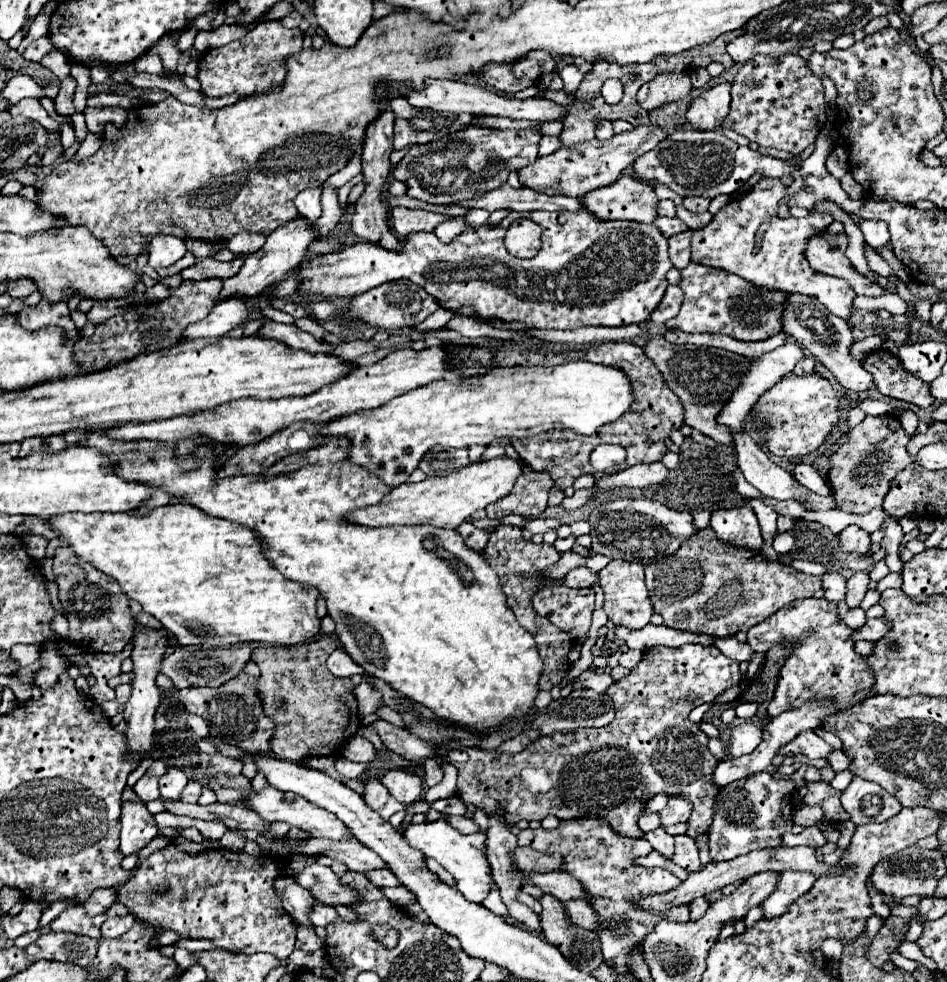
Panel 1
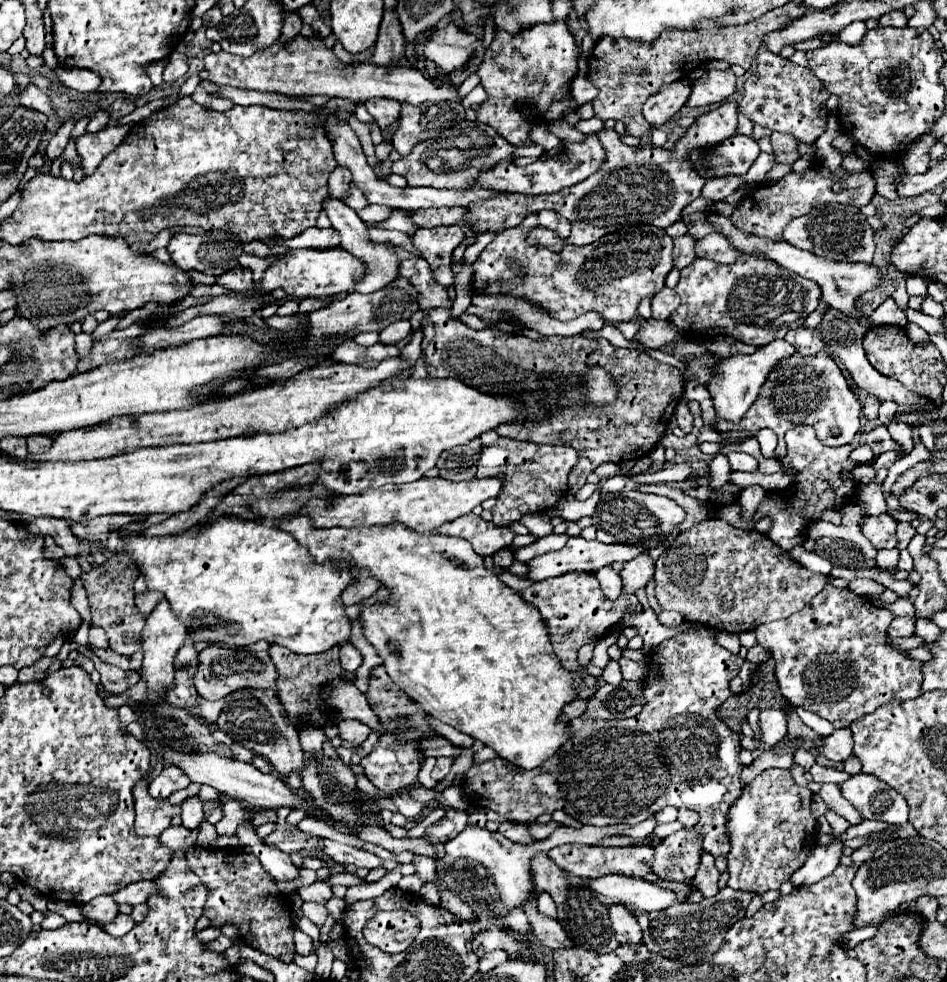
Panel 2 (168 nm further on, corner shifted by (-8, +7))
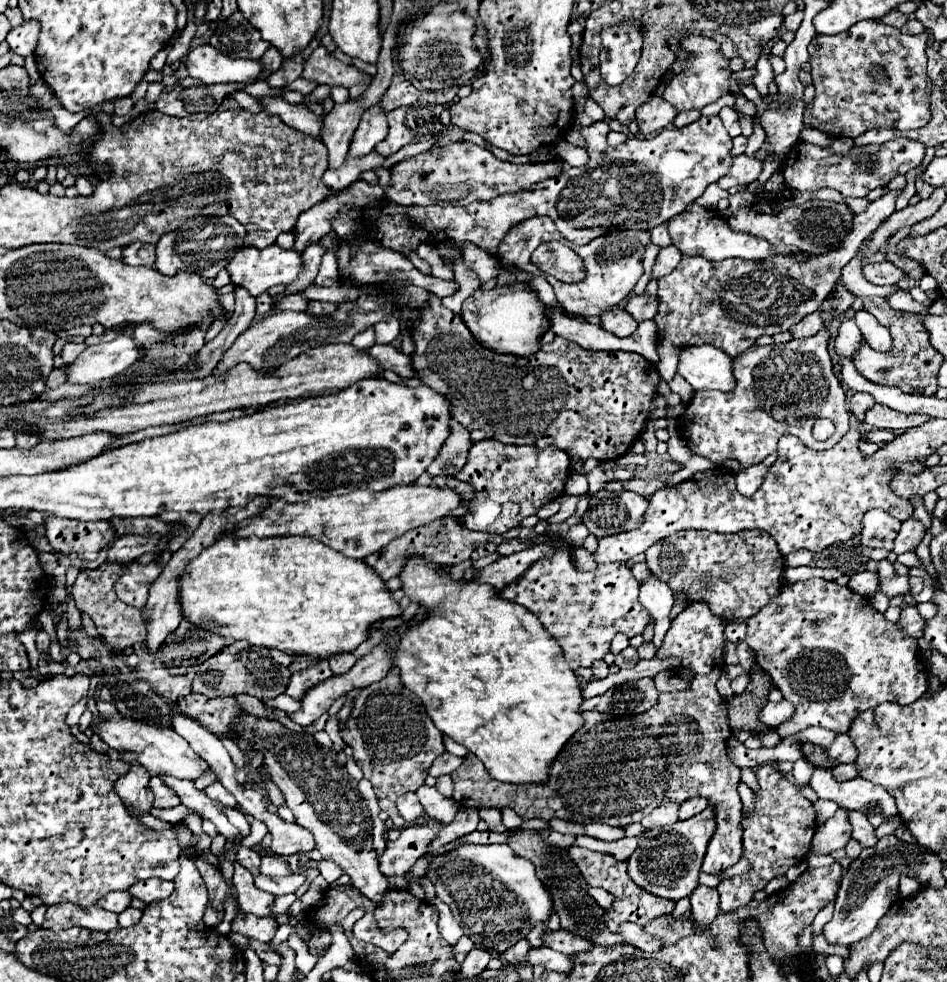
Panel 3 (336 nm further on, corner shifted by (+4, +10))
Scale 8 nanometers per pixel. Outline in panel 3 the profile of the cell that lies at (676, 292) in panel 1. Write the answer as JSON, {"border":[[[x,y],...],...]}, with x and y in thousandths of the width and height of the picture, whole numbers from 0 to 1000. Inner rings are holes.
{"border":[[[675,299],[675,301],[668,301],[660,316],[673,326],[673,328],[679,328],[679,326],[687,326],[692,320],[694,320],[694,314],[696,314],[698,305],[696,301],[690,301],[690,299]]]}

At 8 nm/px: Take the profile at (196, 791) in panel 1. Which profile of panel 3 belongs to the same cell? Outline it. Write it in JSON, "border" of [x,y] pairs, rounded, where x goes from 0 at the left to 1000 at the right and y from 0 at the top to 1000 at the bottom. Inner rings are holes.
{"border":[[[231,795],[220,800],[215,805],[224,815],[232,816],[238,821],[247,823],[250,820],[246,809],[240,805]]]}

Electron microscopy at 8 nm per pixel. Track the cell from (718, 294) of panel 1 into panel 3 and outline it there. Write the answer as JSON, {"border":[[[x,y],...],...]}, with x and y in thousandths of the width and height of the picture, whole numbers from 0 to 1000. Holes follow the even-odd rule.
{"border":[[[937,193],[930,202],[922,204],[913,216],[903,218],[901,234],[892,242],[888,255],[878,259],[856,261],[854,267],[842,267],[831,261],[818,261],[804,267],[782,263],[768,263],[753,267],[740,261],[721,261],[717,271],[696,285],[698,312],[690,324],[694,330],[694,358],[698,365],[696,381],[702,389],[713,383],[715,365],[713,356],[725,352],[751,350],[768,356],[768,360],[782,363],[795,352],[801,342],[816,342],[833,336],[848,322],[861,318],[867,308],[878,299],[888,281],[888,273],[903,261],[909,246],[946,215],[947,200],[951,193]]]}

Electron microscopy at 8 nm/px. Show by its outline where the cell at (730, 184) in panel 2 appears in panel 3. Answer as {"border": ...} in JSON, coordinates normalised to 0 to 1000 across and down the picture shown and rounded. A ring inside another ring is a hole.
{"border":[[[782,157],[778,161],[774,161],[770,175],[757,183],[757,189],[763,193],[770,193],[780,187],[791,187],[791,185],[799,183],[799,179],[804,177],[804,171],[806,171],[806,167],[799,165],[799,161],[789,161],[787,157]]]}

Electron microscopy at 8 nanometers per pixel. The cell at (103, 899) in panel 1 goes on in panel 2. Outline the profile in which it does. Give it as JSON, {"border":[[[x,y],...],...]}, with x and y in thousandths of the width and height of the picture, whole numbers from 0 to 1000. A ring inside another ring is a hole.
{"border":[[[145,897],[128,907],[124,907],[119,911],[119,915],[128,922],[128,920],[138,920],[138,922],[145,922],[145,920],[153,920],[159,911],[168,909],[168,905],[164,903],[162,897]]]}

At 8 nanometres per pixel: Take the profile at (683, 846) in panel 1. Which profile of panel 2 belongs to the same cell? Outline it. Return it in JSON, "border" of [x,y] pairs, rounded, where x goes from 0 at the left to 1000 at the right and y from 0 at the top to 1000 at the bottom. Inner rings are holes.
{"border":[[[742,869],[740,873],[740,883],[736,887],[736,893],[732,895],[732,901],[742,909],[742,913],[753,913],[759,909],[759,887],[755,885],[755,877],[753,873],[749,873],[749,869]]]}

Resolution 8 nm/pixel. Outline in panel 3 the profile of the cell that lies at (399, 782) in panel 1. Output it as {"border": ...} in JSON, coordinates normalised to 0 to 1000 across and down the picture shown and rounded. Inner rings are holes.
{"border":[[[445,800],[440,807],[442,817],[449,823],[449,829],[459,833],[466,839],[474,839],[480,833],[480,827],[485,823],[485,819],[478,813],[470,813],[468,809],[464,809],[464,804],[457,800]]]}

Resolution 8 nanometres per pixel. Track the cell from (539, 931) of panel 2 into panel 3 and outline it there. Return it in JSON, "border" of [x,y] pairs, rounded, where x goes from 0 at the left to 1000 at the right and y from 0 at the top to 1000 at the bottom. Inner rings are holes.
{"border":[[[576,947],[571,953],[573,961],[592,969],[592,971],[609,971],[614,967],[622,967],[622,963],[626,963],[624,959],[618,959],[616,955],[609,955],[607,951],[601,951],[597,947]]]}

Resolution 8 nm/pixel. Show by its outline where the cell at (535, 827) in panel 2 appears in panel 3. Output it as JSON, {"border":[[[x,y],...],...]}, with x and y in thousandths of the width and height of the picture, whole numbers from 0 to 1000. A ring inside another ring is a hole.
{"border":[[[529,825],[531,827],[531,839],[533,839],[533,843],[537,843],[537,845],[546,845],[546,843],[550,843],[550,839],[554,837],[552,833],[548,833],[548,829],[544,827],[544,825]]]}

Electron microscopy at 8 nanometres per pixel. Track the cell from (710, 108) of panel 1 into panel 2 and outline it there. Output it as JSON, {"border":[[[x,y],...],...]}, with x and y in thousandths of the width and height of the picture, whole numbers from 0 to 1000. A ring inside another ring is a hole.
{"border":[[[763,105],[759,111],[740,117],[711,148],[711,152],[664,150],[652,140],[647,131],[639,129],[628,135],[635,140],[635,148],[639,148],[639,166],[635,172],[630,172],[630,176],[626,176],[626,180],[605,188],[605,192],[592,192],[592,197],[531,197],[516,205],[504,205],[504,209],[493,211],[495,217],[489,221],[489,227],[497,229],[502,237],[527,237],[537,231],[546,231],[563,215],[584,213],[605,229],[601,239],[601,247],[605,249],[622,249],[641,237],[654,235],[654,231],[660,229],[683,227],[696,233],[704,233],[719,223],[719,215],[740,199],[744,188],[744,180],[736,178],[736,172],[728,162],[730,156],[734,152],[751,152],[753,148],[759,148],[778,135],[778,105]],[[696,176],[702,180],[694,180]]]}

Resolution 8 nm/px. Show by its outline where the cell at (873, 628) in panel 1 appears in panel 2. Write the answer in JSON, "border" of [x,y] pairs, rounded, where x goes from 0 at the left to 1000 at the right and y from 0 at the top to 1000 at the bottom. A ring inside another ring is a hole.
{"border":[[[947,628],[939,636],[939,649],[960,649],[966,645],[966,628]]]}

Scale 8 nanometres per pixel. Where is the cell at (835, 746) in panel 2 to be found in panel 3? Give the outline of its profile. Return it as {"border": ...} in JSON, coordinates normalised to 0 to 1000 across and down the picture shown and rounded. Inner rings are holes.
{"border":[[[884,747],[878,760],[873,762],[873,768],[884,776],[903,776],[905,772],[905,764],[894,747]]]}

